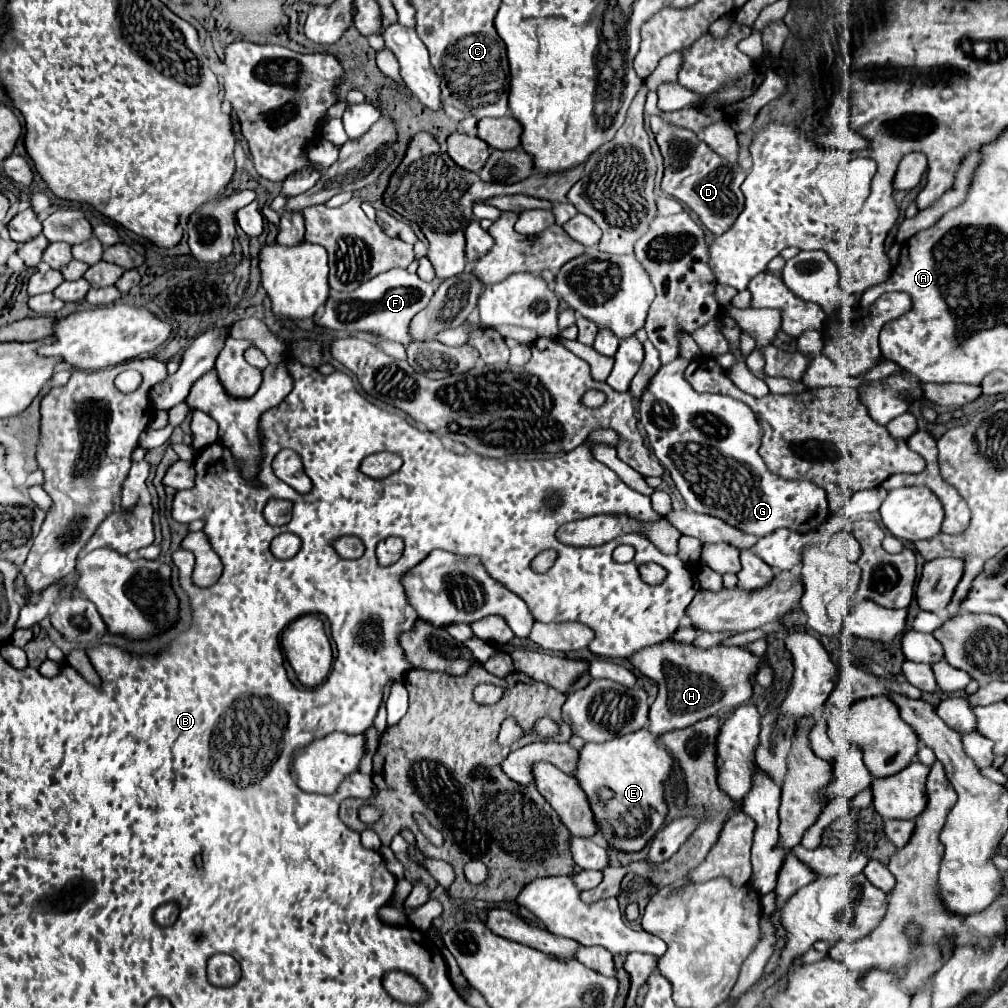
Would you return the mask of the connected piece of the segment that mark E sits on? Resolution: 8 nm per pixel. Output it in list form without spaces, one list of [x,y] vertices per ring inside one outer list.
[[[649,730],[613,738],[605,744],[585,744],[575,778],[585,790],[599,824],[599,834],[621,852],[643,850],[667,816],[665,788],[673,774],[675,758],[657,744]]]

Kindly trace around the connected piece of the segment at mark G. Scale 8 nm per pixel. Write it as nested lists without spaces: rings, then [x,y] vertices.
[[[683,356],[663,364],[639,398],[639,420],[645,426],[649,446],[655,450],[663,468],[669,470],[677,490],[685,498],[685,504],[695,512],[717,516],[727,524],[733,524],[735,528],[759,538],[775,532],[777,528],[793,528],[795,532],[817,530],[817,526],[829,518],[825,490],[809,482],[777,480],[777,476],[765,468],[757,452],[761,446],[761,428],[751,408],[729,396],[695,392],[683,376],[687,366],[689,360]]]

